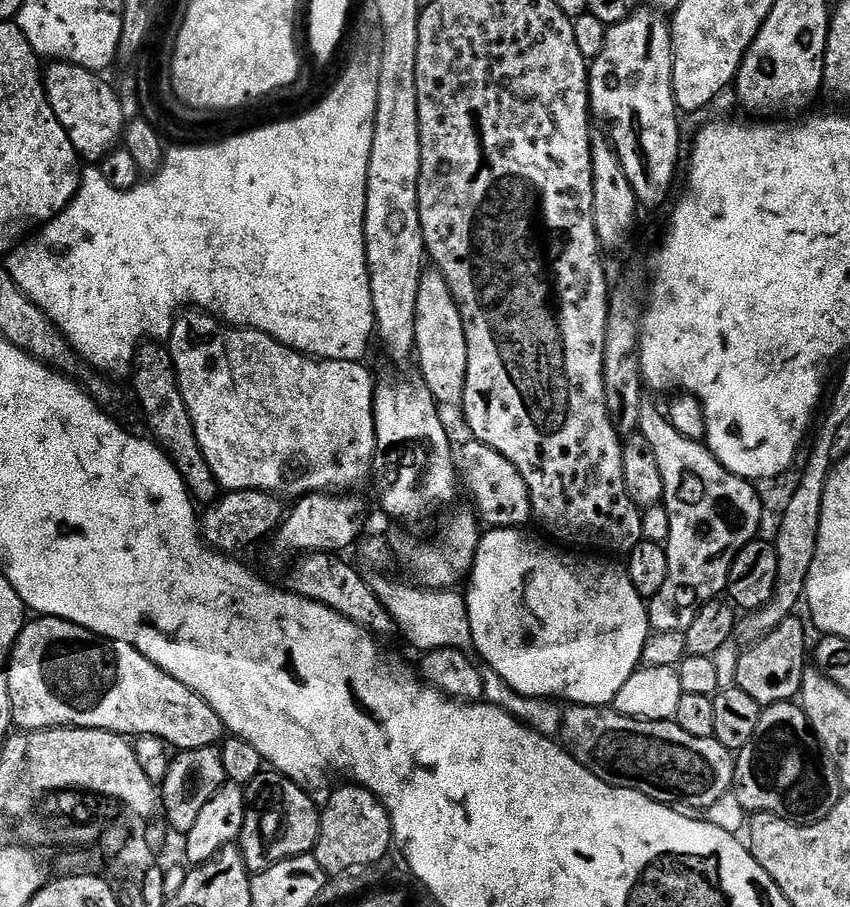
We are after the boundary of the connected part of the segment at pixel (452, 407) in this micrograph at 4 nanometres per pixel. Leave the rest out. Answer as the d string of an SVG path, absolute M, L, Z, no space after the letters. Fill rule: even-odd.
M428 270L420 277L416 302L415 363L420 363L423 387L436 399L440 416L449 425L464 419L464 387L466 386L466 334L464 323L450 286L439 270Z

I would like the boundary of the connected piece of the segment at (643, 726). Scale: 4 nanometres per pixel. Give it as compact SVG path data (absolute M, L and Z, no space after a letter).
M578 704L563 713L563 736L563 747L582 767L590 770L590 774L602 778L602 782L613 788L638 790L638 794L656 800L659 804L683 806L688 810L708 808L718 803L724 795L729 795L732 777L736 774L733 753L722 746L722 742L714 738L694 738L694 734L686 734L686 730L682 730L682 726L672 720L635 720L608 706L592 708L589 704Z

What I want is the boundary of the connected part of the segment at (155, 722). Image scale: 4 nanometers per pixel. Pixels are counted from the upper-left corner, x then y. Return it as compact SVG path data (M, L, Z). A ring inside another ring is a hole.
M40 616L27 621L18 638L18 642L12 648L12 655L6 669L6 675L10 682L10 702L12 703L12 718L15 727L20 730L35 730L38 728L97 728L107 732L117 732L125 738L132 736L157 736L168 744L173 744L176 750L194 750L195 748L210 748L219 745L225 739L226 729L224 724L214 714L214 710L194 690L182 686L178 678L166 674L154 662L150 662L134 646L130 646L121 640L108 640L105 636L95 636L90 630L78 626L69 620L60 620L57 616Z

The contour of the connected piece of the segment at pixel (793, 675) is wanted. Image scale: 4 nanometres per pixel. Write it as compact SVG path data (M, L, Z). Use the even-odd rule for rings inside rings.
M799 615L787 616L769 632L757 636L740 652L736 660L735 687L746 690L761 706L787 704L800 694L800 683L806 671L804 665L804 624Z

